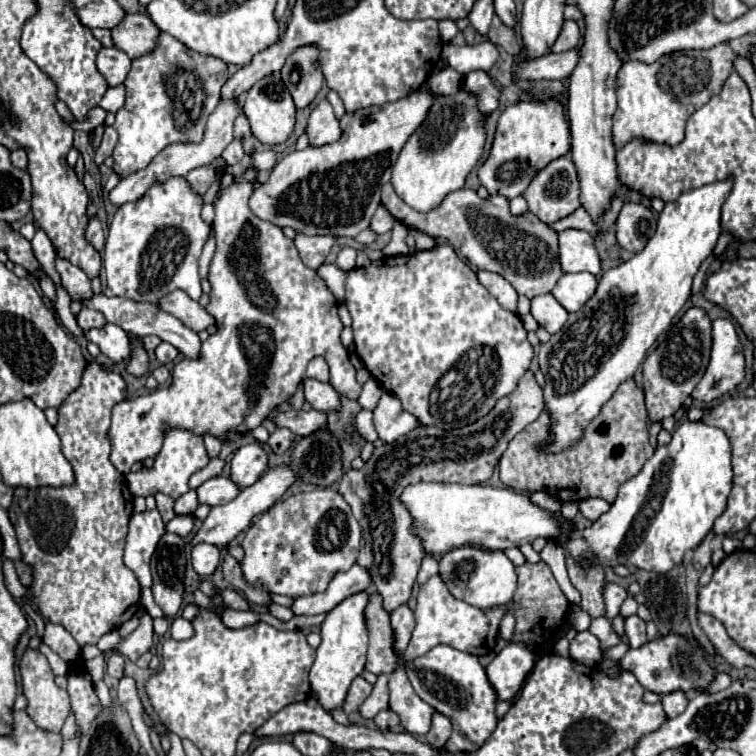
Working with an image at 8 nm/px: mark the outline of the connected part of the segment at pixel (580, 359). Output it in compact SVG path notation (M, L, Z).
M731 179L703 185L699 189L683 193L673 203L665 203L665 209L659 213L657 231L649 239L645 249L641 253L635 253L629 261L621 263L619 267L605 271L603 277L599 279L597 291L591 297L591 301L577 313L571 313L563 329L551 335L551 339L541 345L537 357L539 357L541 373L545 375L543 399L551 415L551 425L549 425L551 437L537 445L539 451L561 453L575 447L583 439L585 427L599 415L601 407L611 399L615 389L625 379L631 379L635 375L637 367L643 363L647 355L647 349L669 327L671 319L679 313L679 309L689 299L693 277L699 271L699 265L711 255L721 235L719 229L721 205L729 195L729 189L731 189Z

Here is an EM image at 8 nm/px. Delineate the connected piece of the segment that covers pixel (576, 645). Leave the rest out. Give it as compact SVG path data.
M589 631L577 633L569 645L569 651L571 651L571 657L583 665L599 665L599 661L603 659L603 653L599 649L599 641Z

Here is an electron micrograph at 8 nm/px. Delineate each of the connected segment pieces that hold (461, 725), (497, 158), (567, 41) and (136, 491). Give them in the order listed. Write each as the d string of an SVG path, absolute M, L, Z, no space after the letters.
M437 645L427 655L413 659L407 673L415 693L453 723L453 735L445 745L445 751L475 751L495 731L499 721L495 715L497 693L489 683L485 667L479 663L477 655L457 651L449 645Z
M531 99L507 105L499 117L491 153L477 171L479 181L491 195L505 195L507 199L513 199L525 193L529 183L545 165L567 155L569 147L571 129L559 99Z
M565 21L565 25L563 25L557 41L553 43L551 51L553 53L561 53L561 51L569 51L569 49L577 47L579 45L579 37L581 37L581 33L579 33L577 23L575 21Z
M165 429L165 439L159 455L155 457L155 465L143 471L133 473L133 495L153 495L157 491L163 491L171 499L179 499L189 491L189 477L203 469L209 463L209 455L203 445L201 435L193 435L193 431L181 431L181 429Z

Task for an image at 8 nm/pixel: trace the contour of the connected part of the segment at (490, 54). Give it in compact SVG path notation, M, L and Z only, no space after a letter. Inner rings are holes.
M483 41L479 45L463 45L457 46L453 43L445 43L443 45L443 55L441 59L459 71L461 75L467 75L473 69L481 69L481 71L489 71L491 65L497 61L499 51L497 45L491 41Z

